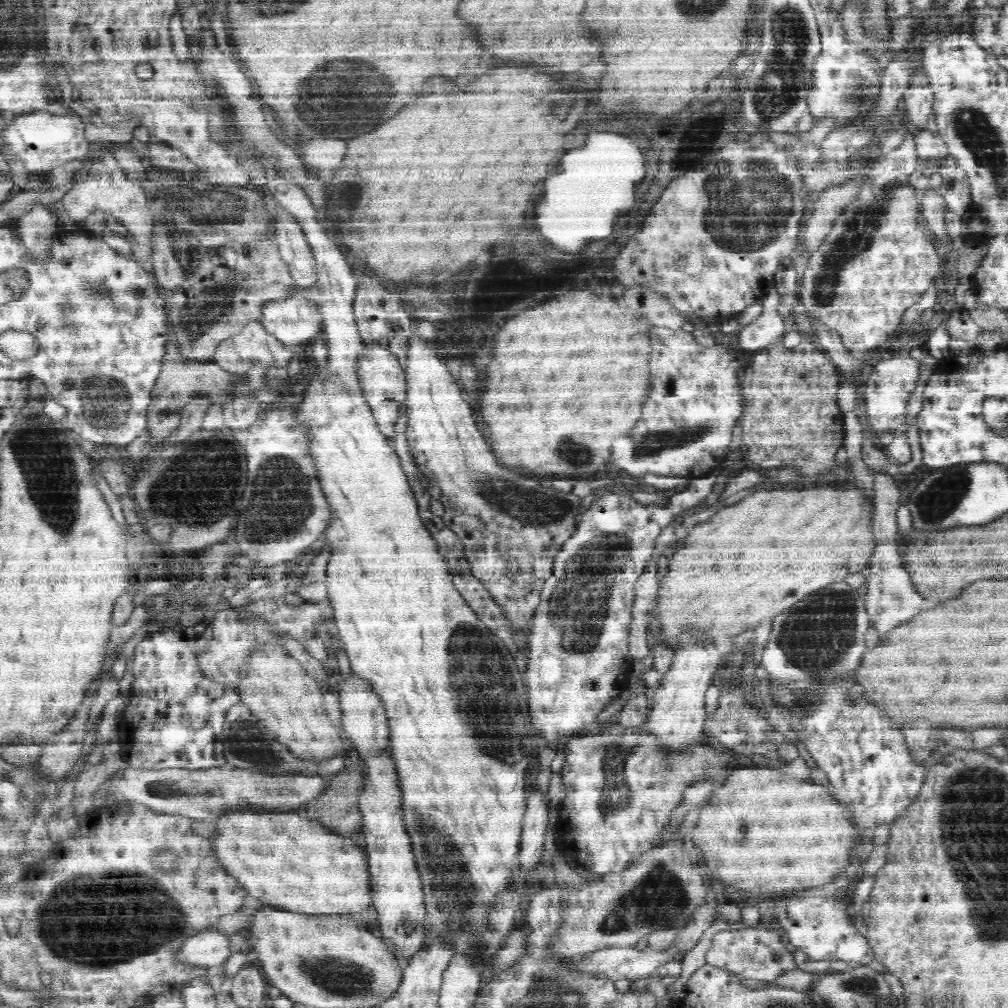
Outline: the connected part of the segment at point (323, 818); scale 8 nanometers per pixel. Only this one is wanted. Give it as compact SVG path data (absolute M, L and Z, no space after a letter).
M351 753L348 755L348 764L344 770L340 770L340 774L335 776L332 780L331 788L328 788L328 792L315 800L314 803L310 803L310 806L306 806L308 812L308 818L312 822L318 822L322 824L328 831L336 832L336 834L350 837L351 833L361 832L364 825L364 817L360 814L360 794L364 792L364 779L358 762L359 755Z

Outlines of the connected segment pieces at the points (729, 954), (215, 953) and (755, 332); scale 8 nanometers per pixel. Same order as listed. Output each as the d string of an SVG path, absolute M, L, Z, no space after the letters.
M773 925L718 930L713 936L713 944L705 960L712 965L726 967L749 979L772 983L782 968L794 968L796 960L799 960L799 956L788 952L784 939L783 933Z
M216 925L200 931L184 942L179 957L194 966L222 966L232 952L232 936Z
M770 292L764 298L764 308L758 320L739 332L738 342L744 346L744 349L756 350L770 342L781 341L783 334L786 333L786 321L778 310L778 302L780 302L778 294Z

